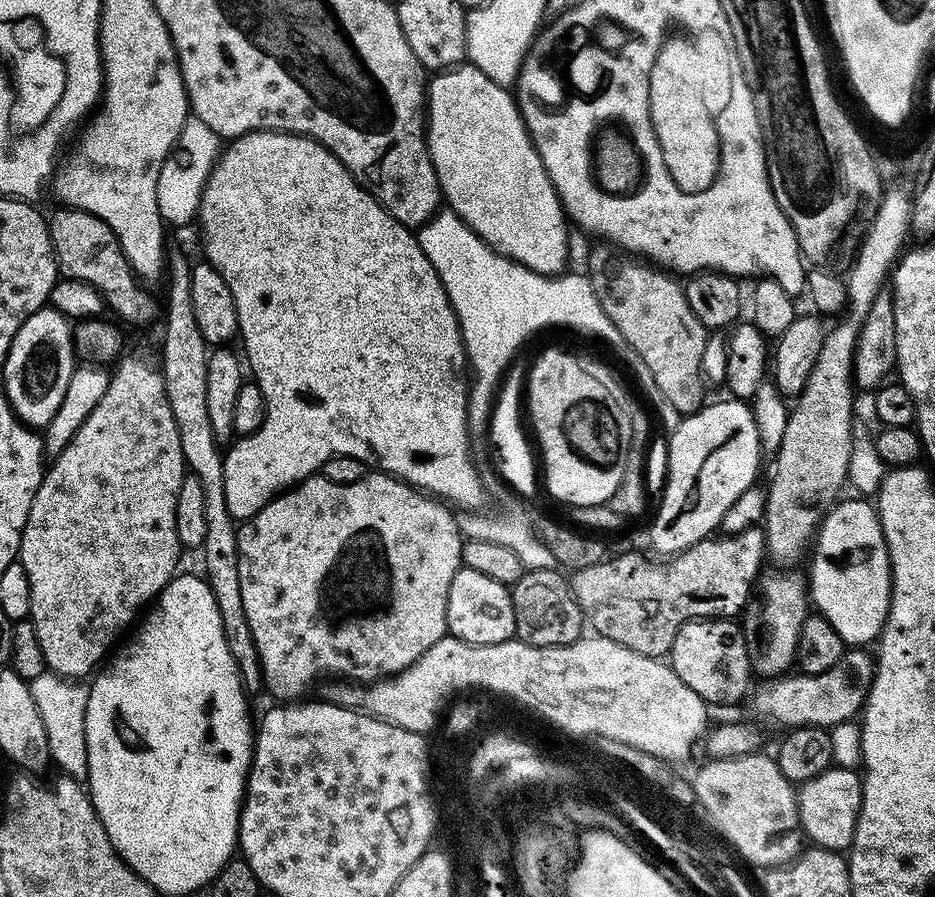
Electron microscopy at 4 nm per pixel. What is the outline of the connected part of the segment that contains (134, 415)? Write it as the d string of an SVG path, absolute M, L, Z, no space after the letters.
M132 352L128 357L126 356L115 365L116 373L114 371L111 373L106 394L102 394L102 402L98 402L98 406L90 410L90 418L86 418L86 422L78 426L78 434L70 438L66 450L59 452L47 465L44 480L34 494L34 502L30 506L30 514L26 518L26 526L22 530L20 539L18 562L26 570L26 578L30 578L30 619L38 634L38 643L42 646L47 671L55 672L58 676L84 678L80 676L89 675L88 677L91 677L109 655L108 647L119 638L120 631L132 619L135 621L145 606L155 601L162 589L178 572L176 563L180 560L182 545L176 529L176 507L178 490L182 490L182 482L186 475L182 442L178 438L178 426L174 422L174 413L170 410L170 398L166 396L164 378L157 361L155 364L154 361L147 360L140 352Z

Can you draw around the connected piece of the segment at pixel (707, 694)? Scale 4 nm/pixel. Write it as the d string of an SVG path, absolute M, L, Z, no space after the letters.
M732 618L686 622L682 630L678 630L678 638L674 638L670 666L678 674L678 678L682 678L682 682L686 682L686 686L690 686L690 690L694 690L694 694L698 694L698 698L702 698L709 706L736 704L744 695L745 699L754 680L744 629Z

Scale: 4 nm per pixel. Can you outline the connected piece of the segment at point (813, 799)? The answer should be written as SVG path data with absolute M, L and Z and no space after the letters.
M833 766L827 768L818 778L799 785L796 793L800 826L804 835L817 848L829 848L831 852L843 853L851 849L856 833L858 814L862 806L864 785L859 771Z

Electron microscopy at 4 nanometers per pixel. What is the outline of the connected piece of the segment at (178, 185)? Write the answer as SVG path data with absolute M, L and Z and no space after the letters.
M199 122L184 125L184 133L176 143L174 155L164 166L160 174L160 214L169 225L188 224L197 219L200 210L200 199L204 193L206 182L220 158L222 151L221 137L217 136L210 126Z

